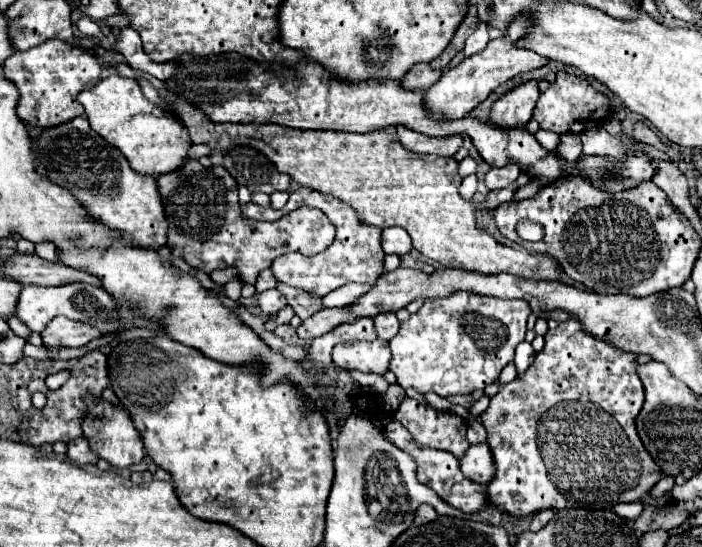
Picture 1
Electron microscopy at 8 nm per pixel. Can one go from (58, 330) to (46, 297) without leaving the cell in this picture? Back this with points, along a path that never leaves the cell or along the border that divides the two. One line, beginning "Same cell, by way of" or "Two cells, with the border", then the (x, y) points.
Two cells, with the border (40, 333), (46, 329), (46, 326), (55, 317), (63, 315), (63, 317), (71, 318), (82, 324), (96, 327), (96, 330), (99, 330), (103, 335)

